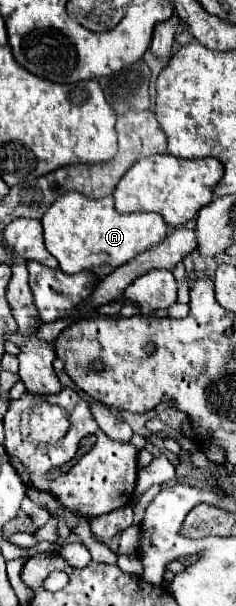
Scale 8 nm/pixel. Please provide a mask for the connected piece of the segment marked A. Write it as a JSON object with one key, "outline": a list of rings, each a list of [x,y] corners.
{"outline":[[[68,192],[60,196],[48,212],[42,216],[46,250],[58,260],[62,272],[94,272],[94,276],[104,278],[122,264],[130,262],[146,248],[152,248],[170,232],[168,224],[160,214],[136,212],[118,214],[114,210],[114,198],[106,196],[102,200],[90,200],[78,192]]]}

